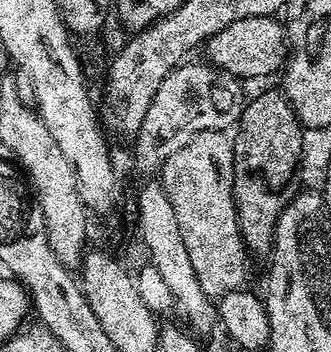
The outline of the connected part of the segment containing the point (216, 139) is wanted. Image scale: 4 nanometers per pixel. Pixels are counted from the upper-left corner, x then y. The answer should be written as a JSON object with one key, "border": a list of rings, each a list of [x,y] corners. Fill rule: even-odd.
{"border":[[[212,129],[203,131],[187,143],[187,147],[179,147],[175,155],[171,155],[159,170],[159,180],[167,199],[171,199],[171,207],[175,207],[175,219],[179,219],[179,235],[183,235],[183,247],[187,247],[187,255],[191,259],[191,267],[195,267],[195,275],[199,279],[199,287],[214,299],[220,299],[227,291],[246,288],[245,280],[249,277],[250,254],[241,240],[237,208],[233,198],[233,138],[228,132]]]}

